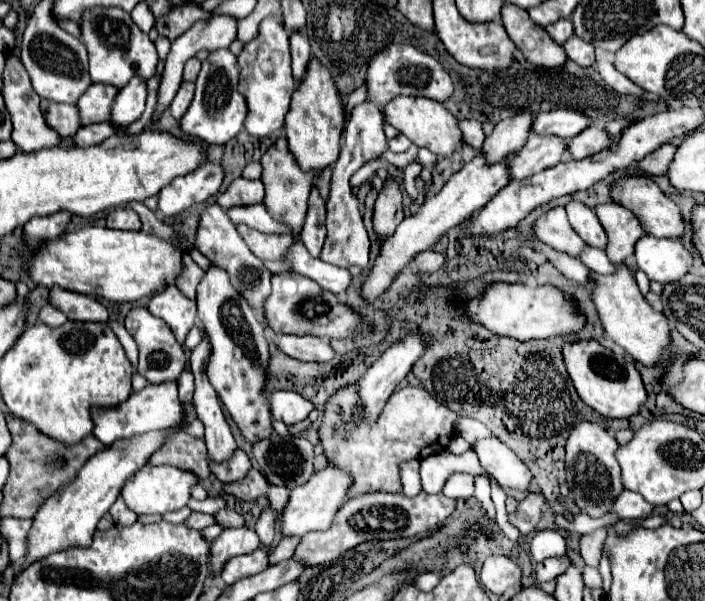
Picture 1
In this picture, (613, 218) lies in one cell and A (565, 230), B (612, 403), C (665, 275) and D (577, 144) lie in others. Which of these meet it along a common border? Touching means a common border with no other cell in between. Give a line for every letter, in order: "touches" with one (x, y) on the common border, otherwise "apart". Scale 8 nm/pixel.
A: apart
B: apart
C: touches (636, 241)
D: apart

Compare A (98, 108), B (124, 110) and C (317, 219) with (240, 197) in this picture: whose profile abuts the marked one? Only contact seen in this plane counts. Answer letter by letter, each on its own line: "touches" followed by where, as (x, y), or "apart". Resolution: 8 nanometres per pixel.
A: apart
B: apart
C: apart

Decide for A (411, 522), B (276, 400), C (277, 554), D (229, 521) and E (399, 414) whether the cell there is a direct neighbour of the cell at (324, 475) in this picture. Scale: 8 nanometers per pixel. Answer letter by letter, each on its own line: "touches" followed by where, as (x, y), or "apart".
A: touches (331, 522)
B: apart
C: touches (293, 535)
D: apart
E: touches (348, 474)

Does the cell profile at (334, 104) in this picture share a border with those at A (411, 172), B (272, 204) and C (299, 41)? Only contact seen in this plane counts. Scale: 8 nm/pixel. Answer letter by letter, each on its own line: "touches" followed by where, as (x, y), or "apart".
A: apart
B: touches (295, 158)
C: touches (306, 70)

